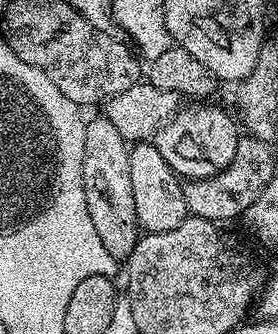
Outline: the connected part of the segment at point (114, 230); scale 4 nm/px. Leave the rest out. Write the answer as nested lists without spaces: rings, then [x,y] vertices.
[[[98,114],[95,120],[86,120],[82,167],[84,202],[88,202],[88,215],[92,218],[92,226],[96,226],[100,242],[104,242],[104,250],[119,262],[129,261],[140,235],[136,202],[132,199],[132,177],[128,174],[129,153],[127,140],[112,122],[108,122],[105,114]]]

